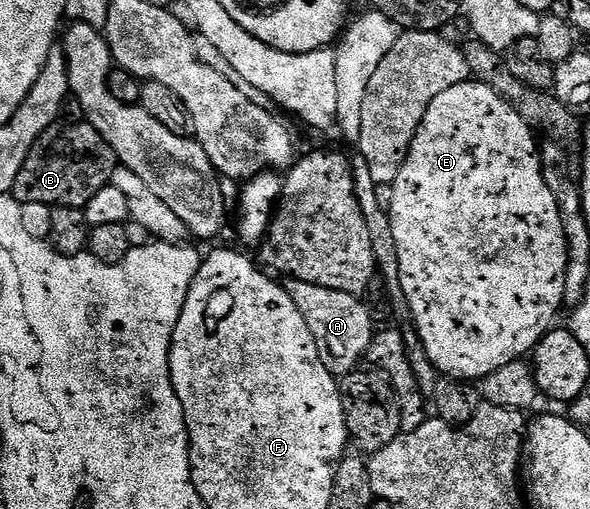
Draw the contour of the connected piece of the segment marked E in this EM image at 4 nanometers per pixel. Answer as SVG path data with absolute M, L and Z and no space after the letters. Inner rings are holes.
M461 82L448 88L448 92L440 92L440 96L436 96L436 100L428 104L428 112L424 112L424 120L404 160L404 168L400 168L400 176L396 176L396 180L389 187L388 209L392 236L396 240L396 256L400 260L400 284L404 288L404 302L405 305L410 305L414 326L418 329L415 330L416 336L424 344L424 352L430 363L437 368L439 375L463 380L481 380L496 372L496 368L504 368L504 364L525 359L546 335L547 330L555 325L554 317L557 316L558 309L563 309L569 250L566 247L557 200L544 180L539 145L535 131L522 119L520 112L511 102L506 102L491 86L485 86L483 82Z

